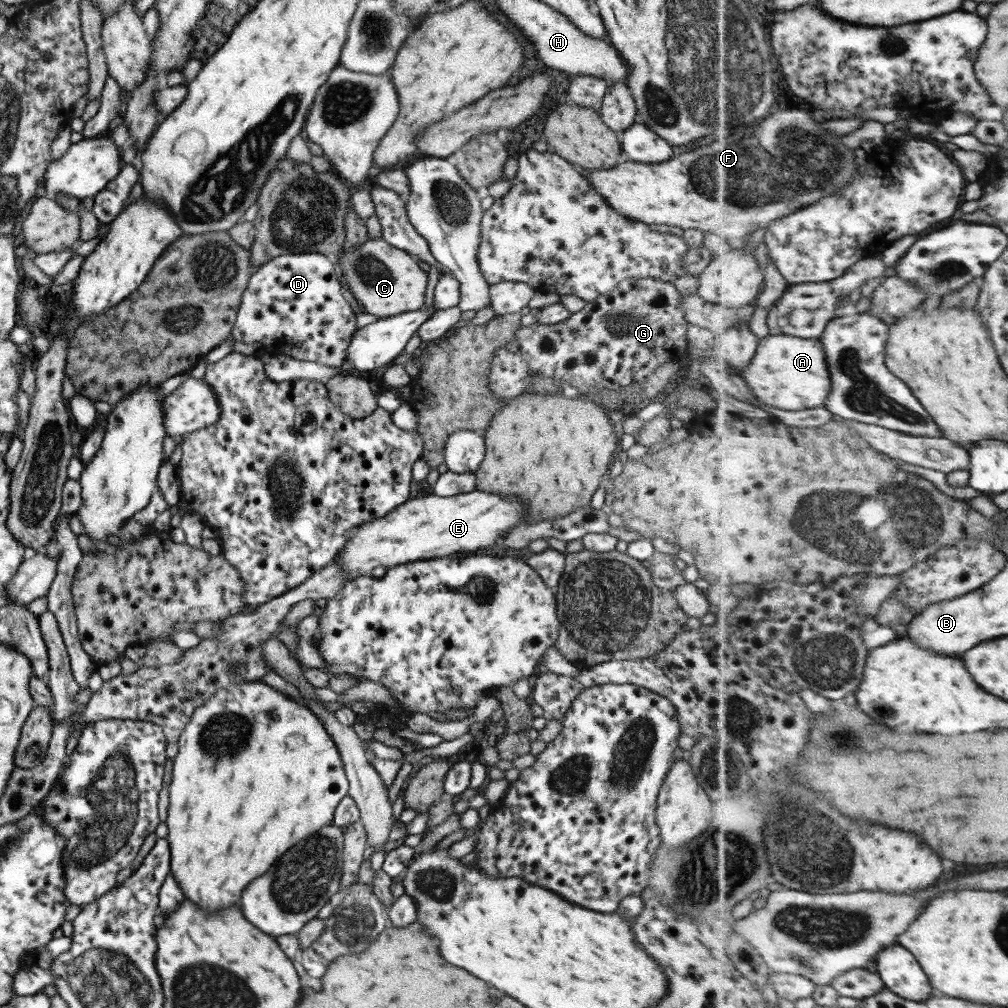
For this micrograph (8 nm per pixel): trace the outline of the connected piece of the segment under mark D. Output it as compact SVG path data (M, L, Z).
M318 253L283 254L264 262L249 277L229 336L206 358L207 363L221 360L232 351L232 340L238 340L260 342L267 351L340 370L354 332L355 315L343 293L335 262Z

